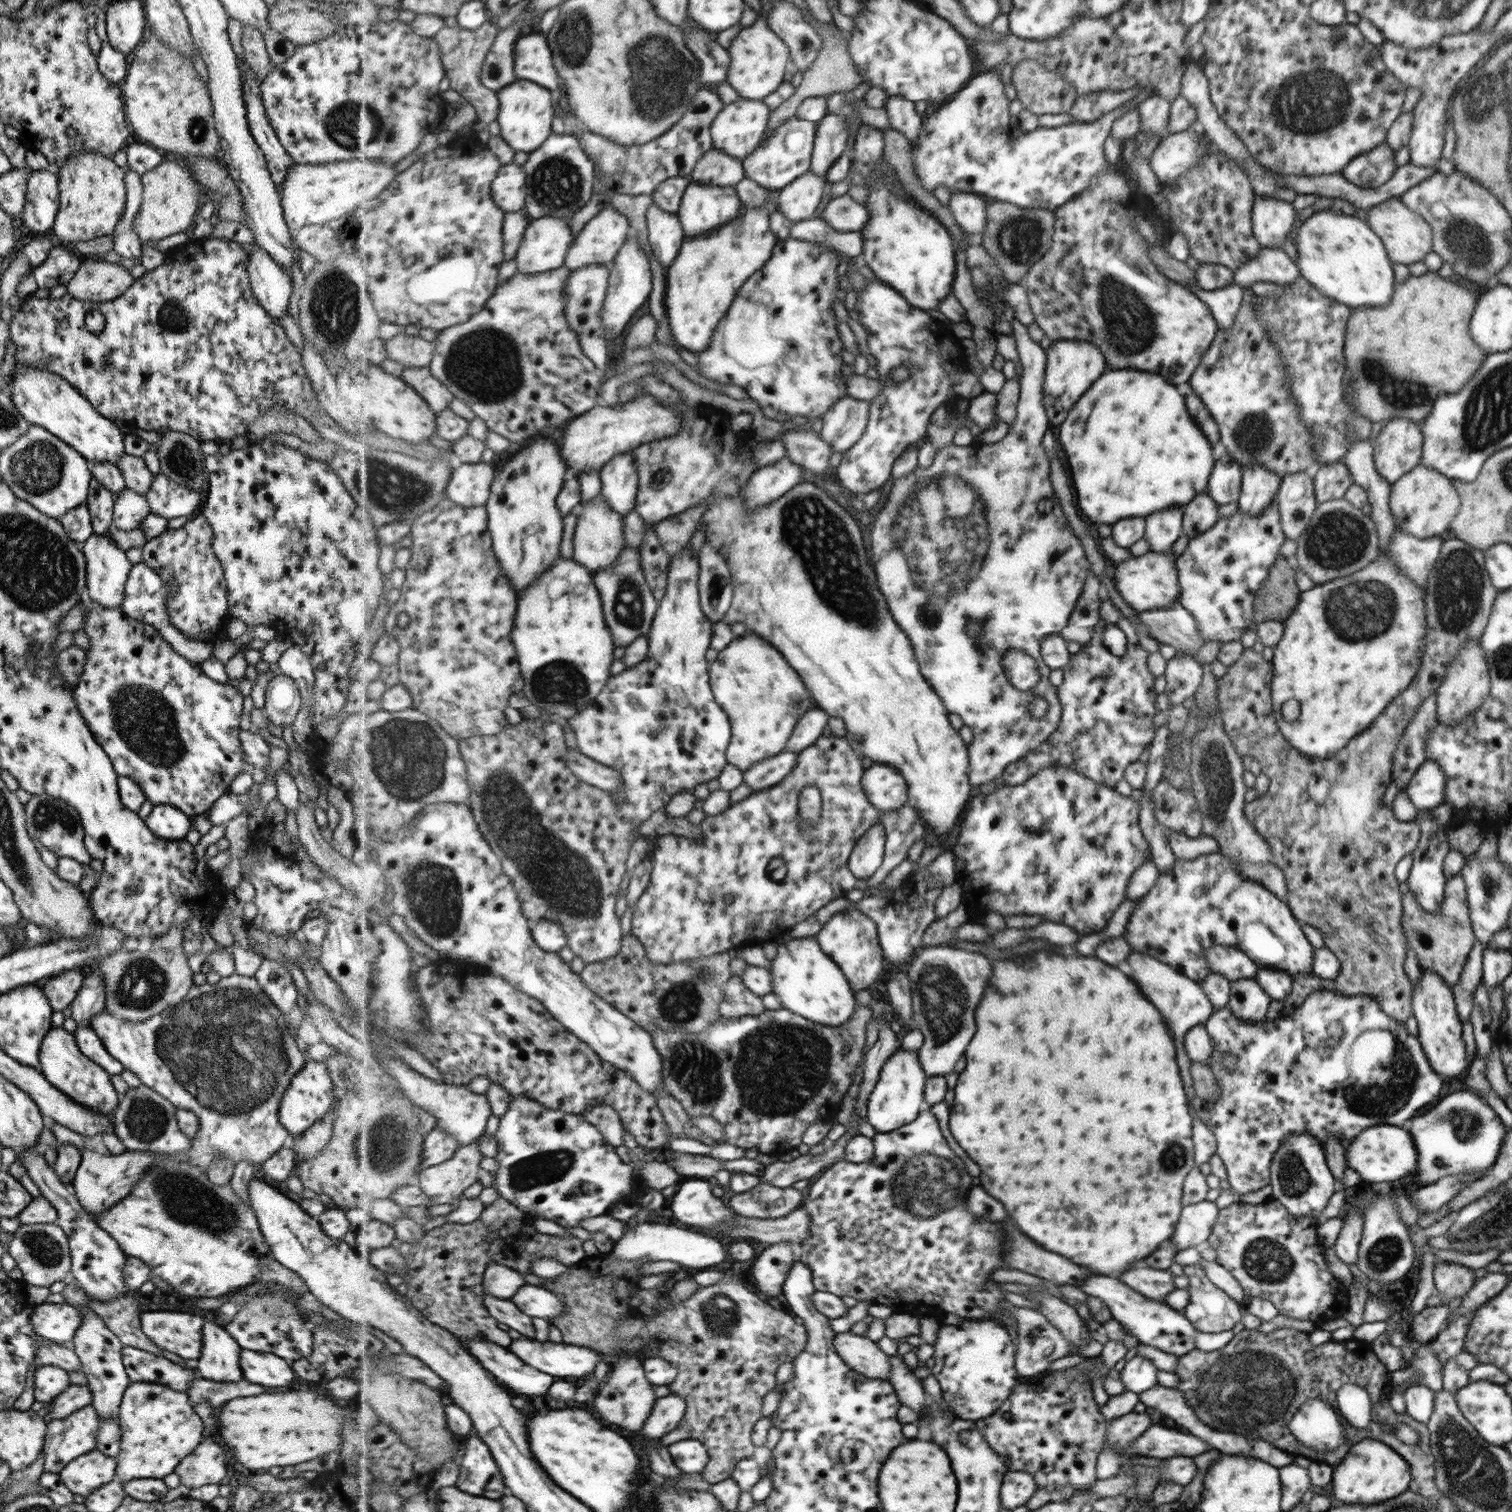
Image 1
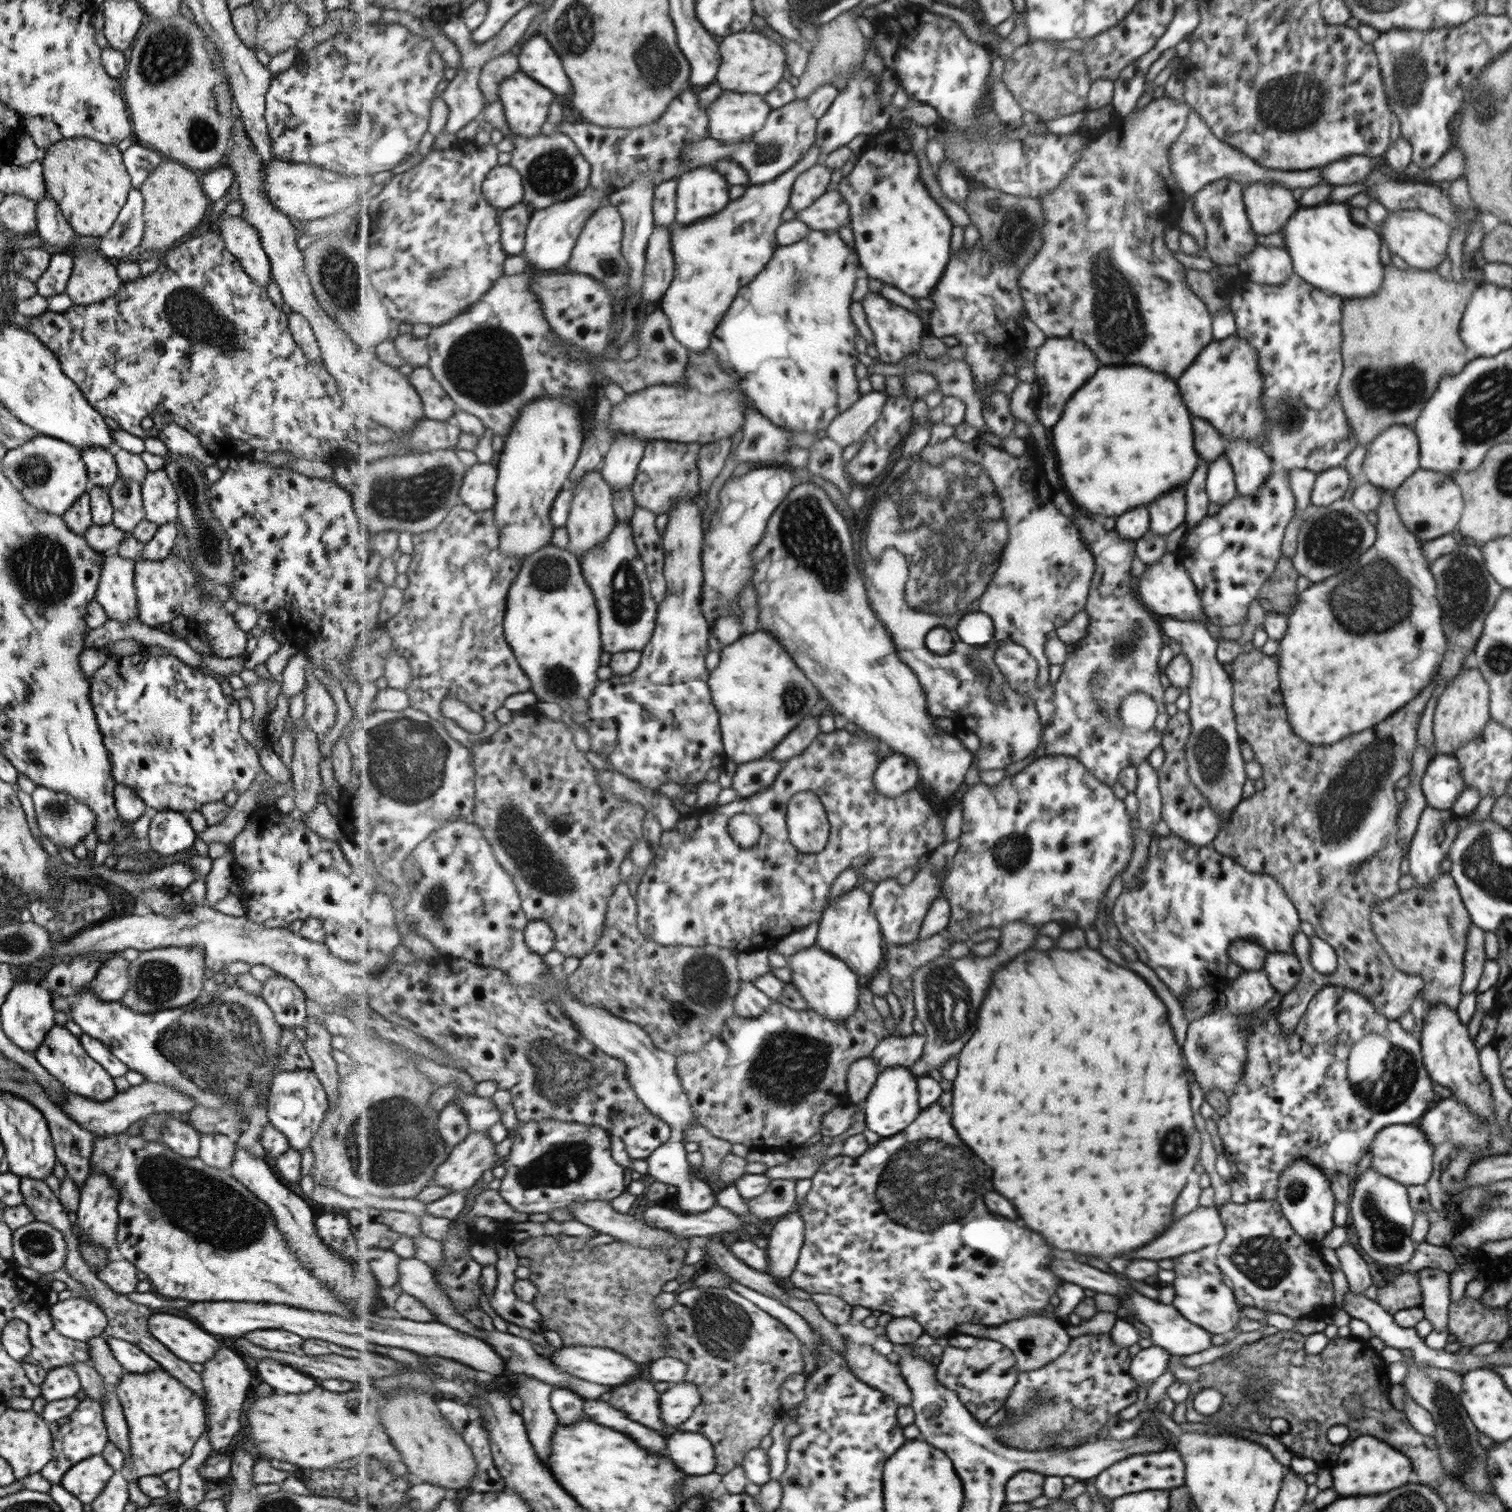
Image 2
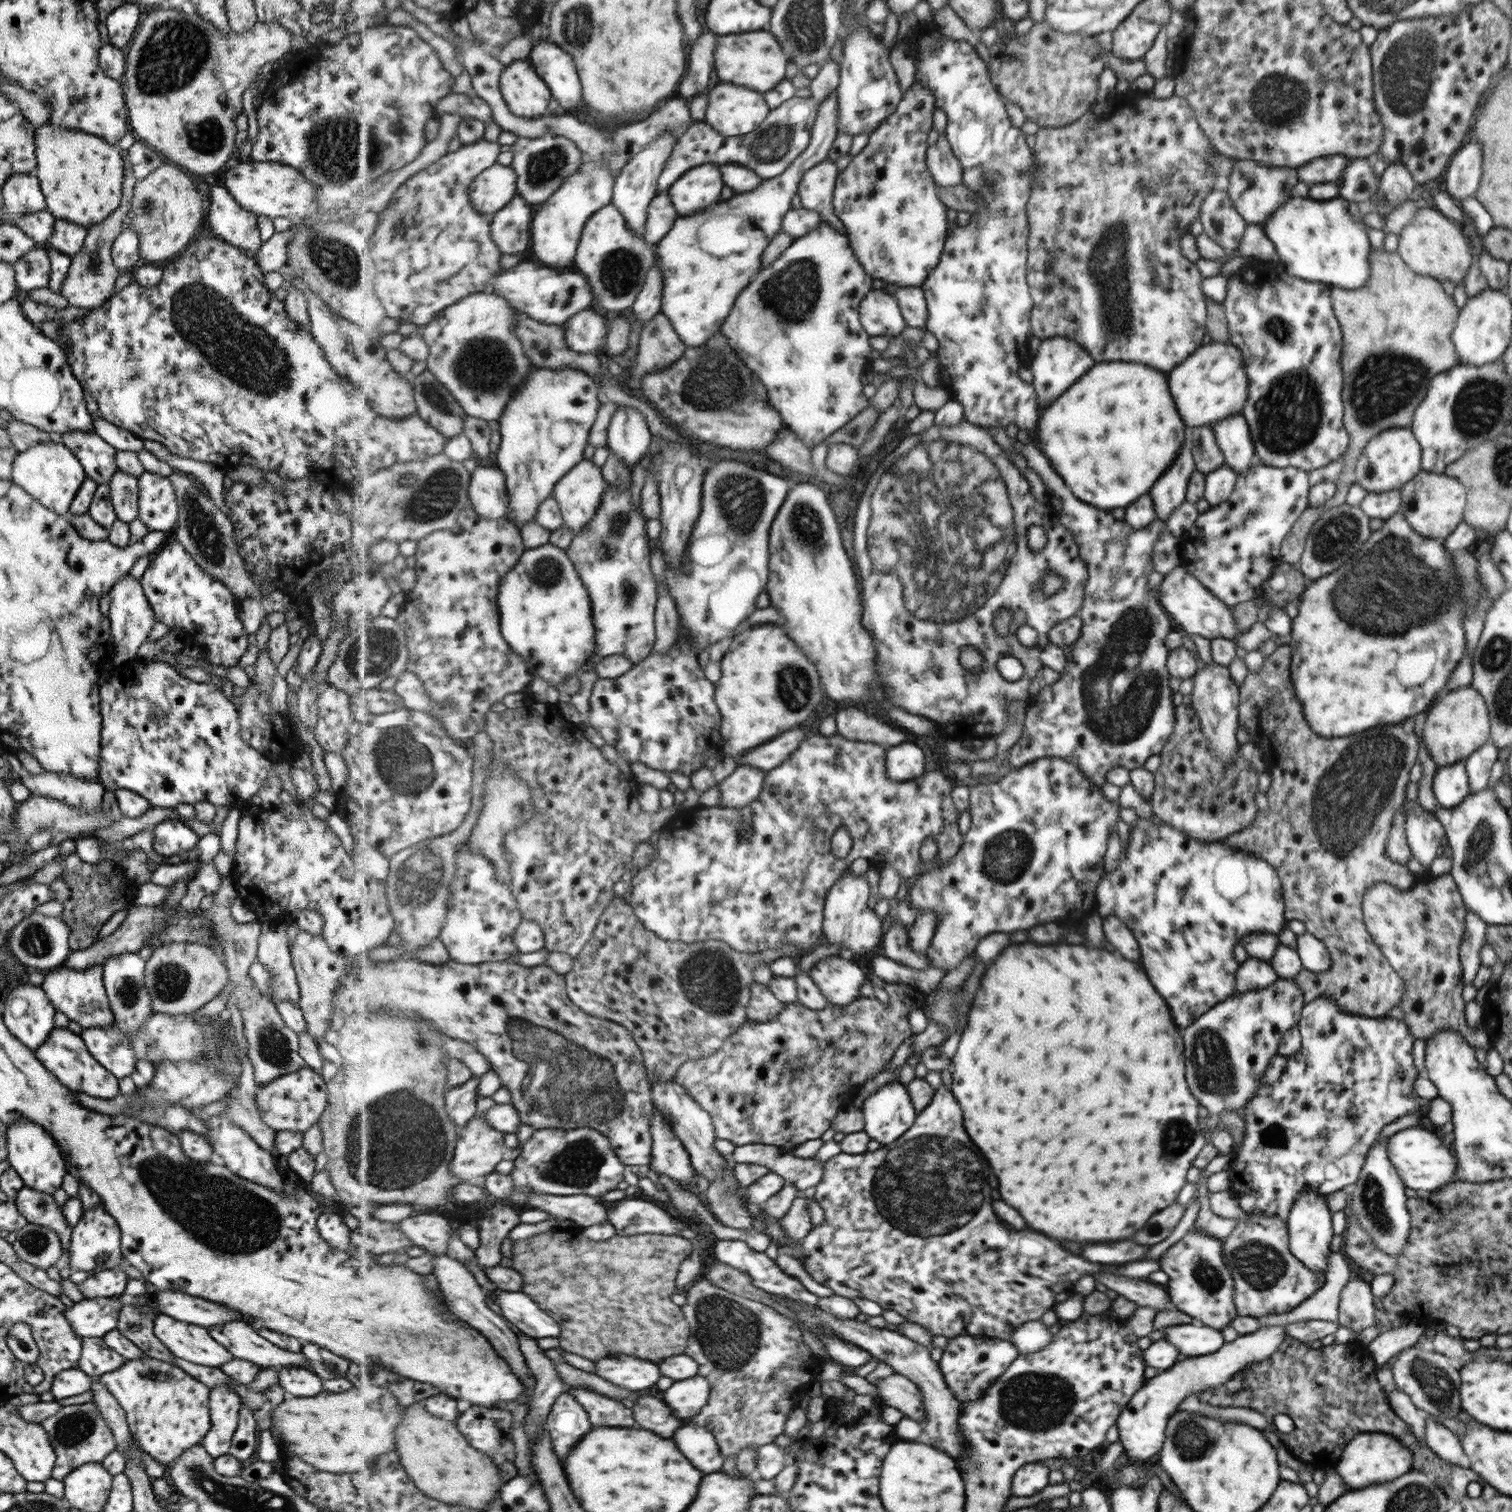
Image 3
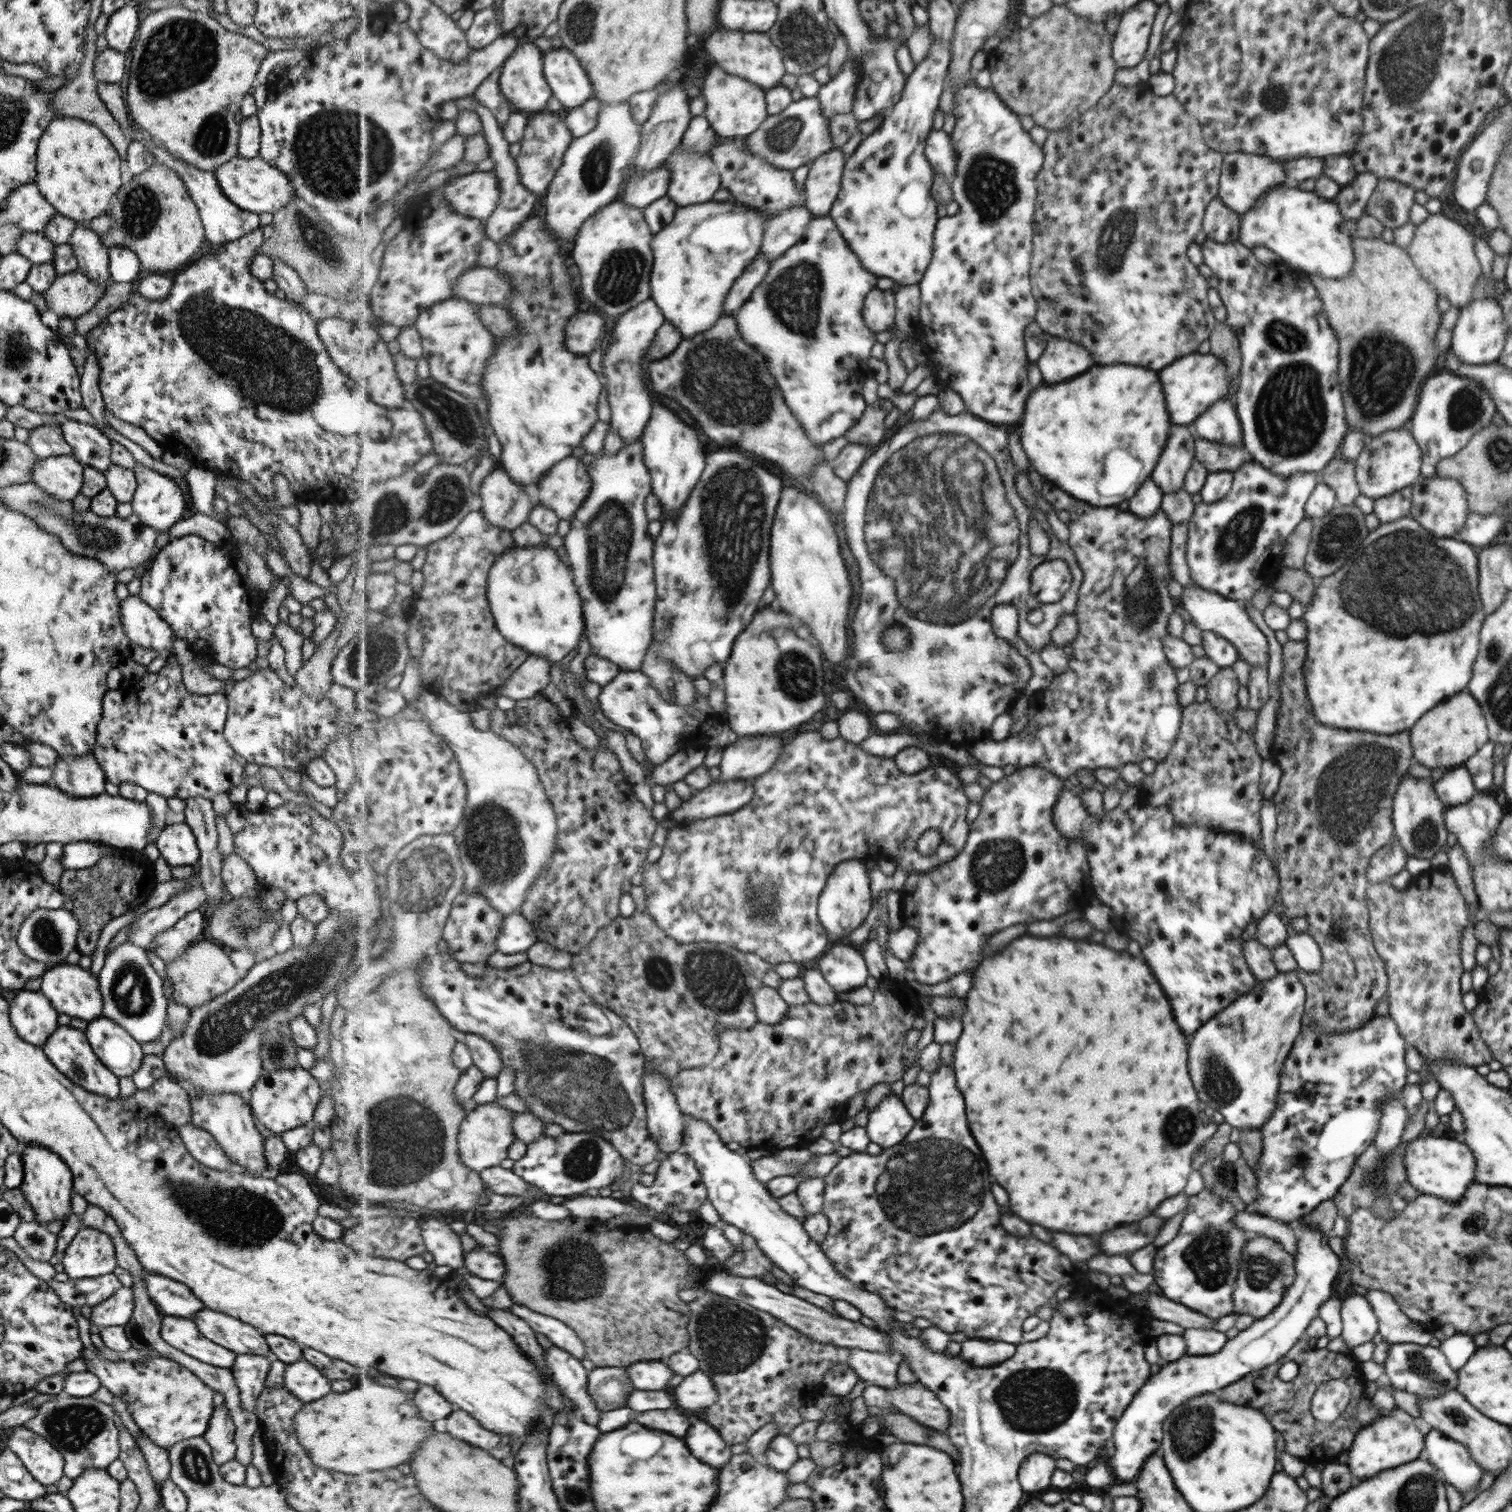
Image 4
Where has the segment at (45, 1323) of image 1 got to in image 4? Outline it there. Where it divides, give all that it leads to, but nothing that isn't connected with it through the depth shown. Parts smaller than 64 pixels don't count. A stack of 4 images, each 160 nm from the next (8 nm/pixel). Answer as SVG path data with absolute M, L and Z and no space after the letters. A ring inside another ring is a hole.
M122 1286L111 1296L91 1308L89 1321L98 1329L107 1326L124 1326L131 1321L133 1314L133 1293L130 1288Z

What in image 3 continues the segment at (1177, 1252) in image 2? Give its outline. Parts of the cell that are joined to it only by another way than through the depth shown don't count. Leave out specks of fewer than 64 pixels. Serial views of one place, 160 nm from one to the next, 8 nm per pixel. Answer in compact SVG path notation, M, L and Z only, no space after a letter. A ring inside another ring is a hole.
M1201 1170L1195 1183L1195 1196L1199 1200L1199 1210L1197 1211L1196 1219L1193 1221L1192 1228L1200 1230L1200 1232L1211 1238L1218 1238L1222 1241L1235 1228L1236 1219L1221 1218L1215 1216L1209 1210L1208 1192L1205 1184L1207 1177ZM1131 1240L1123 1242L1111 1242L1111 1244L1091 1244L1083 1246L1083 1258L1089 1262L1101 1262L1101 1264L1123 1264L1143 1258L1143 1254L1150 1246L1141 1246Z

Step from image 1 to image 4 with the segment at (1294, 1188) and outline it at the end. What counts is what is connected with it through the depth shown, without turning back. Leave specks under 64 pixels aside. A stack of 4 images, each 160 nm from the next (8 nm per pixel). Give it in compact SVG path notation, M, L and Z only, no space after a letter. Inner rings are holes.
M1311 1227L1301 1229L1299 1234L1295 1232L1297 1242L1293 1257L1296 1277L1275 1310L1267 1314L1267 1317L1257 1319L1247 1329L1239 1331L1215 1354L1183 1355L1173 1362L1164 1363L1159 1372L1153 1374L1142 1389L1134 1394L1115 1425L1115 1450L1107 1462L1111 1475L1115 1474L1117 1480L1122 1483L1133 1482L1147 1457L1158 1452L1162 1439L1162 1422L1173 1408L1206 1392L1215 1393L1249 1372L1277 1363L1304 1338L1307 1326L1317 1318L1319 1306L1330 1295L1331 1282L1339 1270L1339 1258L1330 1249L1329 1240L1321 1231Z

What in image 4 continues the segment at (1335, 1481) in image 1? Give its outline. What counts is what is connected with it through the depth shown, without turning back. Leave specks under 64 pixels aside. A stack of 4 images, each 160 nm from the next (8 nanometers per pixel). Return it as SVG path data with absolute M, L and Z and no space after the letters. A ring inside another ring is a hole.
M1392 1408L1371 1425L1359 1429L1350 1449L1347 1451L1346 1467L1354 1478L1365 1480L1383 1470L1396 1468L1418 1458L1425 1445L1425 1434L1421 1422L1413 1418L1406 1410Z

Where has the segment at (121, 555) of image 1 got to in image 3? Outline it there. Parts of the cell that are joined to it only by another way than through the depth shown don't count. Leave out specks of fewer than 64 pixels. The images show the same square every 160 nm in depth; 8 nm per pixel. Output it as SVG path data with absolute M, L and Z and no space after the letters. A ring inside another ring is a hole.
M129 573L118 578L118 581L113 583L107 593L109 604L106 617L109 621L110 636L112 637L107 649L112 653L110 662L115 669L119 669L127 660L134 657L143 640L147 640L147 635L149 635L156 620L153 618L152 608L149 608L149 603L143 594L140 583Z

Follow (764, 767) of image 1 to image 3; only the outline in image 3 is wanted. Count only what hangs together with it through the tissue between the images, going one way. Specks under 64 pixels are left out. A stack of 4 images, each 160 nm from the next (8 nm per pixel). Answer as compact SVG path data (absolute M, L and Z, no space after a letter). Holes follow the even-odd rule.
M738 765L737 770L719 783L723 796L721 807L743 808L754 803L765 788L767 772L751 765Z

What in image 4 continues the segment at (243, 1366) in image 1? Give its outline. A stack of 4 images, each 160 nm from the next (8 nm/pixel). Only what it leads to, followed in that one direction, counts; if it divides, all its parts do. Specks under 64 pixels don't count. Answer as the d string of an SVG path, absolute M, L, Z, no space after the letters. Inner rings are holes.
M301 1360L285 1364L281 1386L306 1403L325 1396L330 1391L331 1384L311 1363Z

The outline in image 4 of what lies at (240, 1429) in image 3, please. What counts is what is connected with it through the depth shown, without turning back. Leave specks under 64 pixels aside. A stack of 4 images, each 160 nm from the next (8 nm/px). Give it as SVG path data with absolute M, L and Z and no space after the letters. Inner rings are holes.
M255 1354L236 1355L231 1366L231 1375L239 1389L240 1407L253 1413L259 1393L263 1391L264 1380L270 1367L271 1357Z

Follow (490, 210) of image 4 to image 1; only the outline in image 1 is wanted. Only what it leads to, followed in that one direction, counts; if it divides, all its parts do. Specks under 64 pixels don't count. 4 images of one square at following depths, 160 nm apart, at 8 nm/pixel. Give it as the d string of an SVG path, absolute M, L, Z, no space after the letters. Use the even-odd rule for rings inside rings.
M510 162L499 169L498 177L492 184L493 198L496 203L506 212L515 212L525 209L528 195L527 173L521 165Z

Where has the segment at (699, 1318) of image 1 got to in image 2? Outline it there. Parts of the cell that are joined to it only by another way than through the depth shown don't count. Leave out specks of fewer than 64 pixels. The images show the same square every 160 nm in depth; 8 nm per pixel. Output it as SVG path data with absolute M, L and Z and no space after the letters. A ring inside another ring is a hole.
M691 1286L681 1291L674 1305L663 1313L663 1323L671 1329L668 1356L682 1360L687 1365L684 1382L695 1383L702 1396L702 1403L695 1409L693 1416L673 1430L703 1434L711 1440L717 1456L716 1472L725 1476L741 1465L751 1450L759 1449L763 1436L767 1436L775 1426L775 1420L784 1416L779 1390L789 1376L804 1375L802 1343L782 1321L731 1287Z

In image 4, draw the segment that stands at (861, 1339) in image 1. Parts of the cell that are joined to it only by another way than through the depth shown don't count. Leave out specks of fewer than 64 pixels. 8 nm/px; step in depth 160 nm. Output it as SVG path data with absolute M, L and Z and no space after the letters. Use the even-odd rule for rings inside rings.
M919 1381L901 1384L890 1394L896 1408L917 1422L937 1430L947 1431L950 1427L950 1409L939 1400L937 1394Z

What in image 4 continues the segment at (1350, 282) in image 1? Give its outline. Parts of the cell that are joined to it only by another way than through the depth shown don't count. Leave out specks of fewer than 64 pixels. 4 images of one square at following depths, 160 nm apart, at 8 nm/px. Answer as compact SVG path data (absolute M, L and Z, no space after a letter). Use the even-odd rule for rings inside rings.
M1294 184L1289 186L1274 186L1256 201L1254 208L1243 213L1240 226L1239 242L1251 249L1264 246L1276 254L1279 260L1286 262L1293 268L1299 268L1307 274L1318 274L1325 278L1343 278L1351 273L1355 264L1355 250L1352 247L1353 222L1346 220L1340 213L1339 206L1332 200L1321 198L1313 191L1298 189Z

